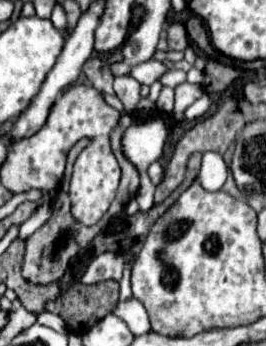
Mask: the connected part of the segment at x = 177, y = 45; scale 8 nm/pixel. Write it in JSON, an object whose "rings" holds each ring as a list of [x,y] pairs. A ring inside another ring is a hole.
{"rings":[[[171,24],[167,30],[167,44],[169,50],[185,50],[189,46],[187,40],[187,32],[183,28],[183,24]]]}

